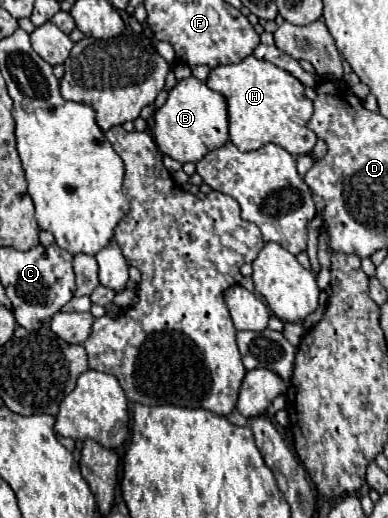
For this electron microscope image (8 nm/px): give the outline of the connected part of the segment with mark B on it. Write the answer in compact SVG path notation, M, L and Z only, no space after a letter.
M190 76L180 80L168 94L166 104L154 114L154 140L162 154L184 162L198 162L206 152L228 142L228 104L206 82Z

